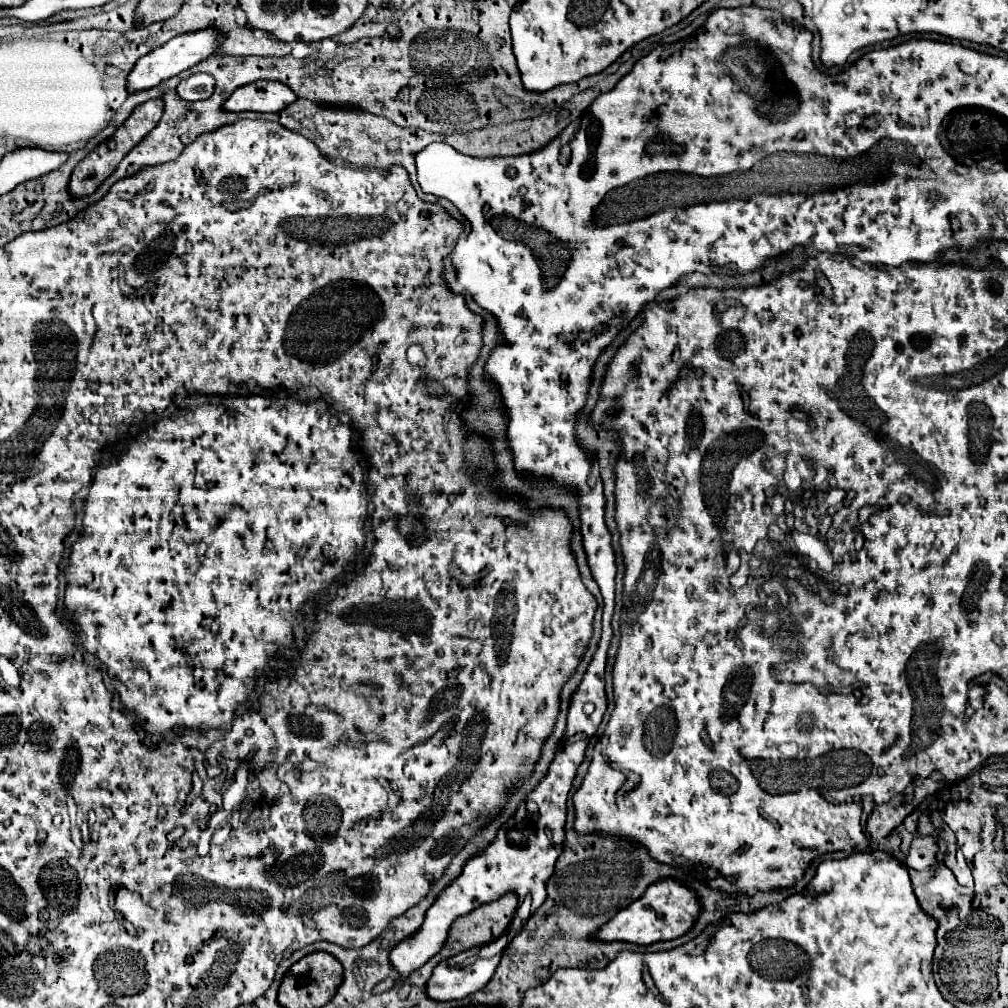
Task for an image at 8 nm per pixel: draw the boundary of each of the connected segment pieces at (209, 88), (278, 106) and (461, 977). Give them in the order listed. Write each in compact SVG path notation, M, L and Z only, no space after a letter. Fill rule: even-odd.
M195 73L177 85L177 93L185 101L207 99L211 97L213 89L215 89L215 79L209 73Z
M255 81L235 89L235 93L227 99L227 109L277 113L295 99L297 95L281 81Z
M433 973L427 983L427 995L435 1001L463 999L481 990L491 978L485 973Z

